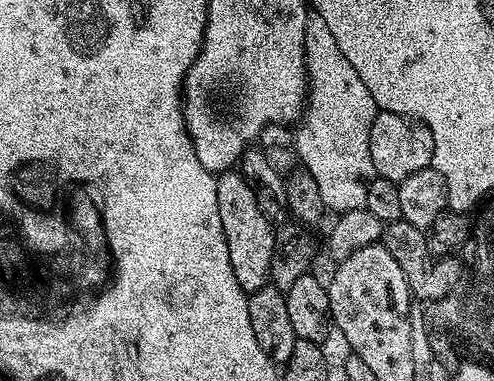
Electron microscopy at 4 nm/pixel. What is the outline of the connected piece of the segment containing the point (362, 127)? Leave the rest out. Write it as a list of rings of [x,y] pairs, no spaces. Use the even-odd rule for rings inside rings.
[[[309,21],[305,25],[305,33],[314,39],[313,45],[307,49],[309,94],[305,114],[294,128],[298,162],[302,170],[308,171],[313,181],[317,181],[321,201],[328,212],[361,209],[367,205],[369,185],[377,175],[369,153],[377,108],[369,89],[365,89],[365,81],[357,77],[357,69],[353,69],[345,53],[341,53],[341,45],[333,41],[329,25]],[[327,123],[331,123],[328,131]]]

